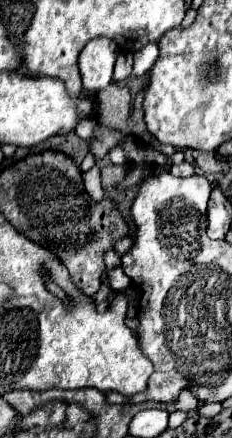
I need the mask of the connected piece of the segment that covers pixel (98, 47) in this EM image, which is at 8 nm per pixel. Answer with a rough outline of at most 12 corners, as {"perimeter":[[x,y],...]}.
{"perimeter":[[92,39],[80,53],[88,93],[112,83],[118,47]]}

